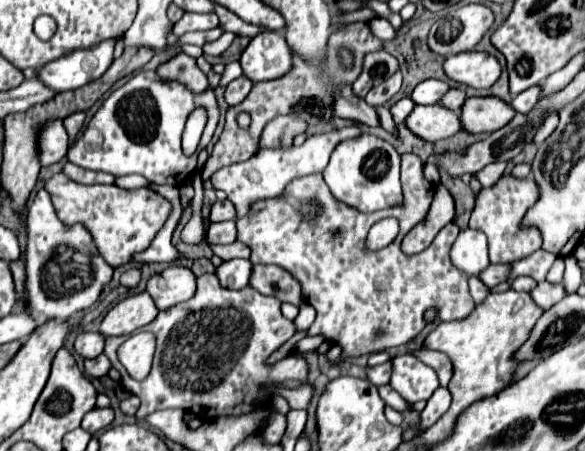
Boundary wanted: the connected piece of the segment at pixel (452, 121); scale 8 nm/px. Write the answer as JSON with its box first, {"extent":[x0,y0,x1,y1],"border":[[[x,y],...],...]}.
{"extent":[404,104,460,142],"border":[[[440,104],[416,106],[404,124],[414,136],[426,142],[438,142],[442,138],[450,138],[460,130],[460,120],[456,112]]]}

